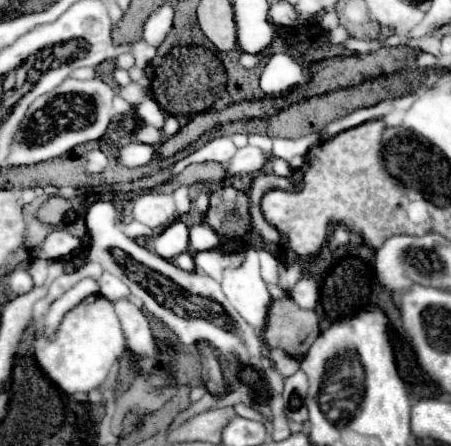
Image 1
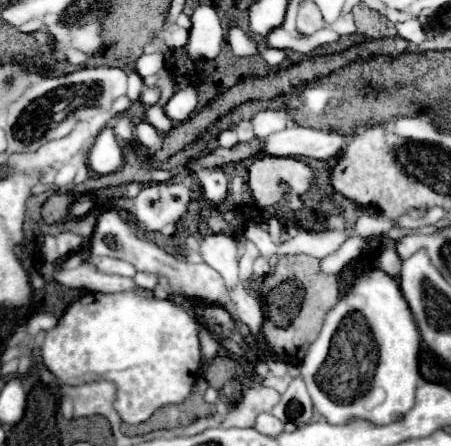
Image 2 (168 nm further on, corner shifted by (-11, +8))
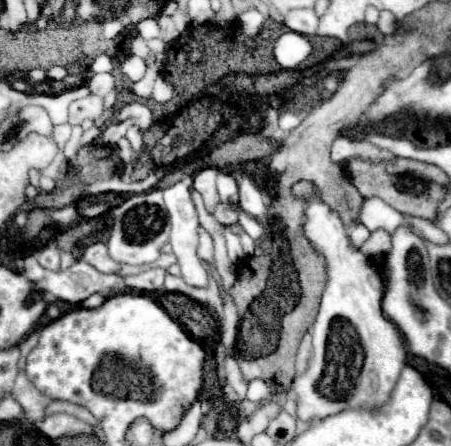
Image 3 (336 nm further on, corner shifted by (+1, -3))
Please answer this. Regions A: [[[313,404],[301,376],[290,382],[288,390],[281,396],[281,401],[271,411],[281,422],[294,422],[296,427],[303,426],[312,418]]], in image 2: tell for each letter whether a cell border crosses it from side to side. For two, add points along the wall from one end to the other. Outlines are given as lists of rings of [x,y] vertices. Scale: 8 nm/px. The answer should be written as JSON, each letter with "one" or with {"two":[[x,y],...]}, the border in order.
{"A":"one"}

